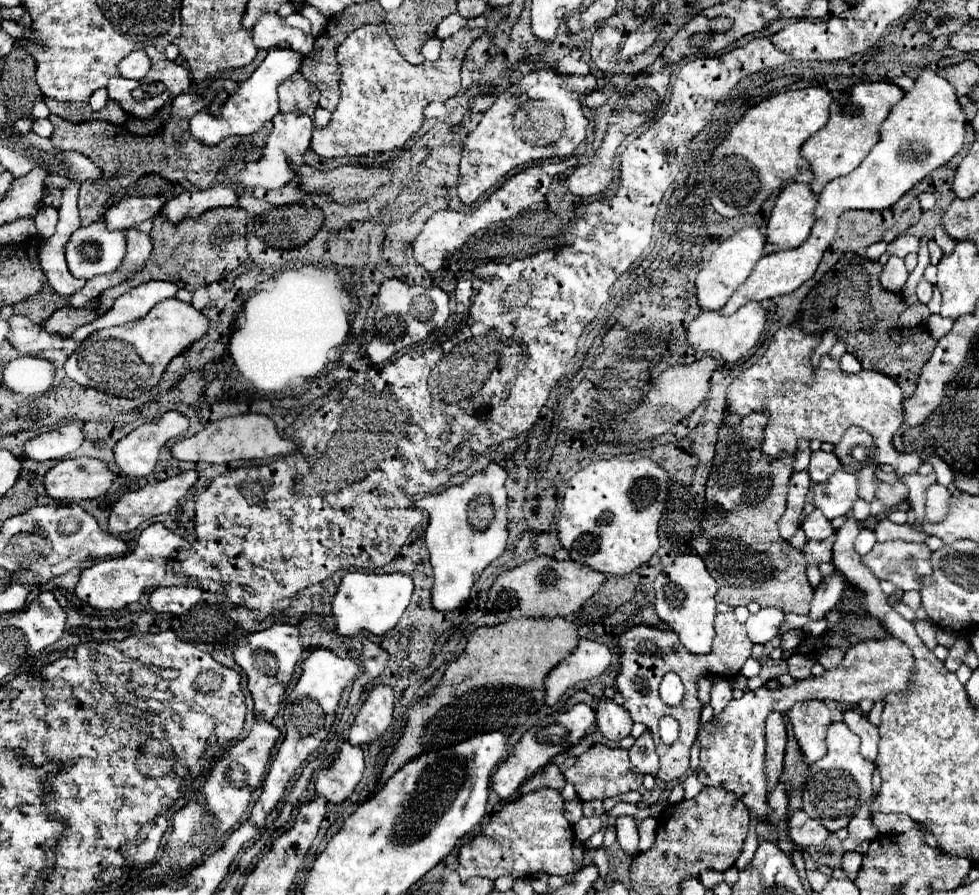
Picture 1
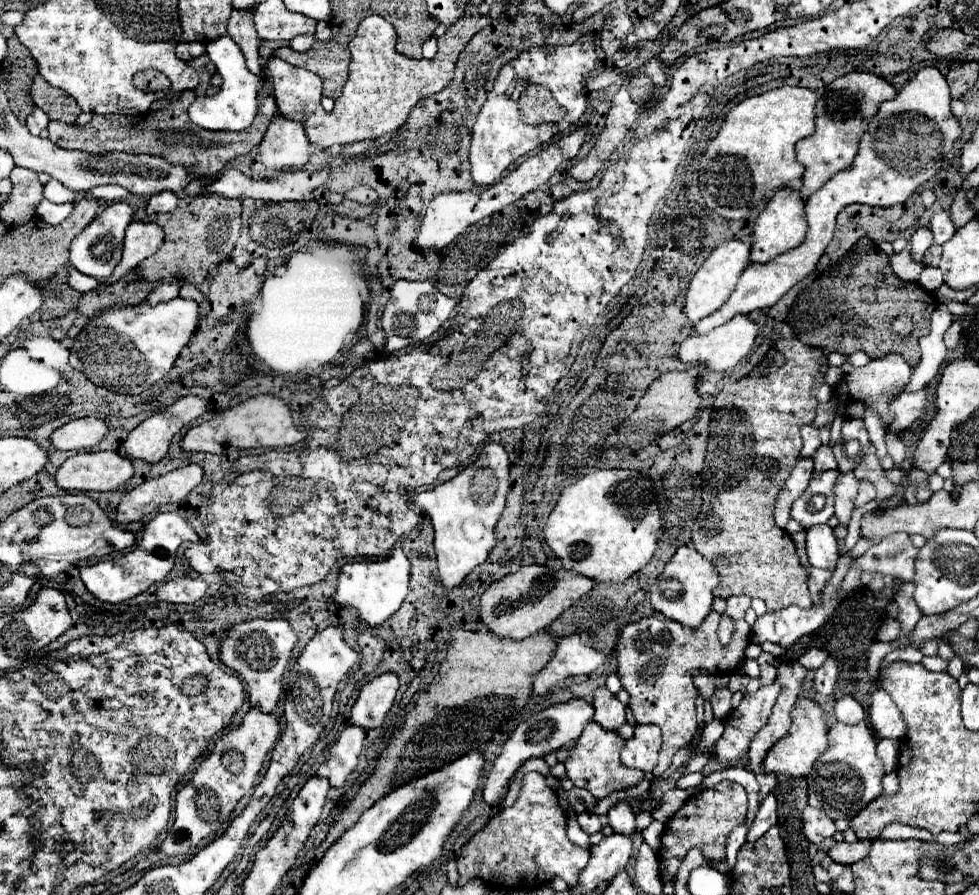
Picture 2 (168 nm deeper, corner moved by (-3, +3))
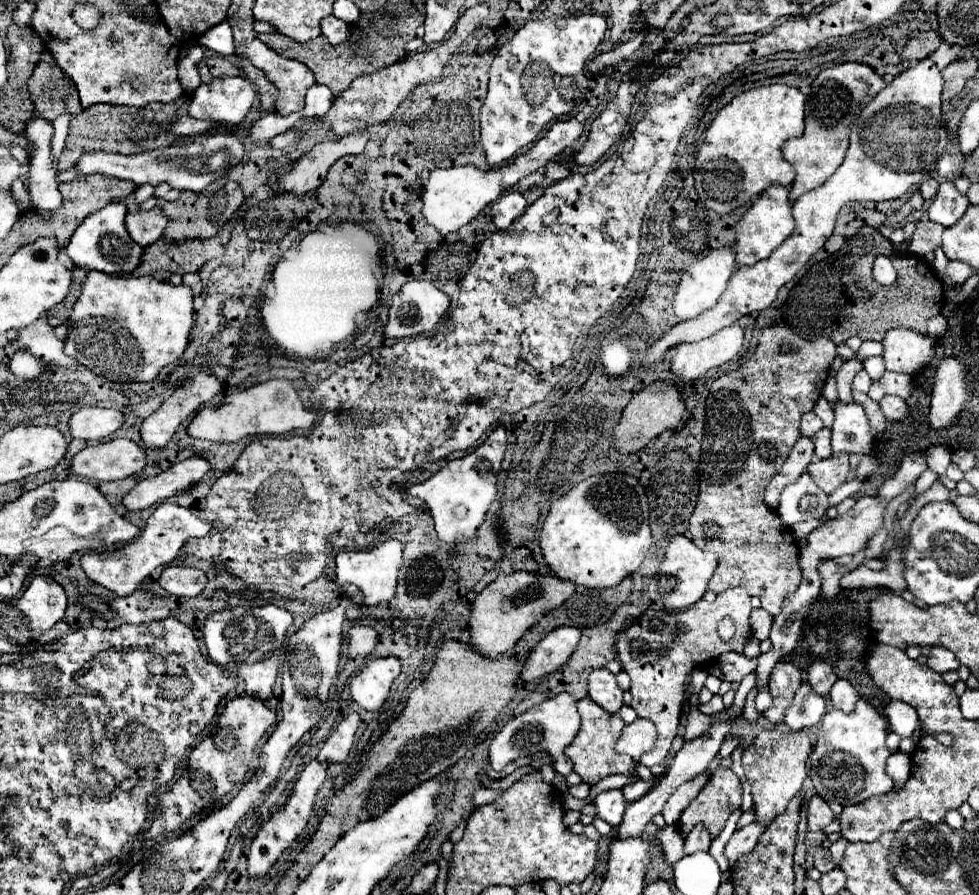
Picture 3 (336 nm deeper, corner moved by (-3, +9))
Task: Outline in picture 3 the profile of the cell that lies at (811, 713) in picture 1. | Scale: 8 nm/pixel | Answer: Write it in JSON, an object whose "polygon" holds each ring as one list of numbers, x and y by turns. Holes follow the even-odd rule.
{"polygon":[[807,729,797,733,793,731,761,731,755,741,743,753,743,769,745,777,751,785,755,821,767,827,781,811,785,811,787,803,801,791,805,773,807,773,807,757,811,753,811,741]]}

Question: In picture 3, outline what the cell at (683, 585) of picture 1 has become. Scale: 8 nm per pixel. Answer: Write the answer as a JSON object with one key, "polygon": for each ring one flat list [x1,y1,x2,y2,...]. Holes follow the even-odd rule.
{"polygon":[[675,535,665,549,661,569,657,571,657,575,653,575,653,579,649,583,651,601,661,603,667,611,677,611,677,609,691,607,693,603,697,603,705,595,707,581,711,579,715,567,717,567,717,555,699,549,685,535]]}

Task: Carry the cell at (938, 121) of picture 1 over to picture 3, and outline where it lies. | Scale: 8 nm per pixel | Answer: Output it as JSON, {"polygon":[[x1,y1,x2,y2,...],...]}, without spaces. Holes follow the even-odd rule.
{"polygon":[[927,57,899,73,881,93,877,93,851,127,851,145,841,167,821,187,801,195,793,203,793,233,765,261,759,261,753,267,739,267,733,273,733,279,729,279,729,287,723,291,715,307,697,319,677,323,661,339,657,339,649,347,643,367,651,367,665,355,665,351,675,345,701,341,723,327,733,325,743,315,767,309,775,301,777,291,789,283,831,237,835,217,845,203,899,199,911,189,911,185,929,179,949,141,947,129,941,123,941,89,943,79,939,69]]}

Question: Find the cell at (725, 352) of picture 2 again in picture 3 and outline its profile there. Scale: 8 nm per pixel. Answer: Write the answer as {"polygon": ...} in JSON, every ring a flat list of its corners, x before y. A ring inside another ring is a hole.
{"polygon":[[735,323,733,327,725,327,703,341,677,345,671,359,671,371,683,381,695,381,705,371,731,361,741,351,741,345,743,329]]}

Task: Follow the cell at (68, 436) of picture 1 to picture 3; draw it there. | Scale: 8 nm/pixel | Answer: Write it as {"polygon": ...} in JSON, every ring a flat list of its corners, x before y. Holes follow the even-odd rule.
{"polygon":[[83,407,69,419,69,431,77,439,105,439,123,425,125,417,117,409]]}

